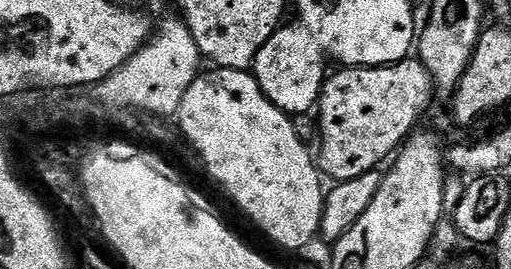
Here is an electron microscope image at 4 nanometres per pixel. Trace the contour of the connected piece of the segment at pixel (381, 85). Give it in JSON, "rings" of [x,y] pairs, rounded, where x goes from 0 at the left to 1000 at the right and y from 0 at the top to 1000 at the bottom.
{"rings":[[[800,208],[787,219],[785,230],[765,230],[761,245],[708,245],[703,253],[665,253],[659,275],[640,294],[634,309],[632,335],[626,338],[626,375],[622,383],[622,413],[626,409],[626,572],[622,558],[622,613],[636,651],[650,658],[652,680],[675,677],[677,669],[693,669],[693,654],[708,654],[716,639],[738,628],[746,610],[757,606],[791,539],[800,498],[816,480],[822,435],[838,409],[838,390],[845,379],[845,335],[849,349],[849,309],[841,268],[822,234],[820,212]]]}

